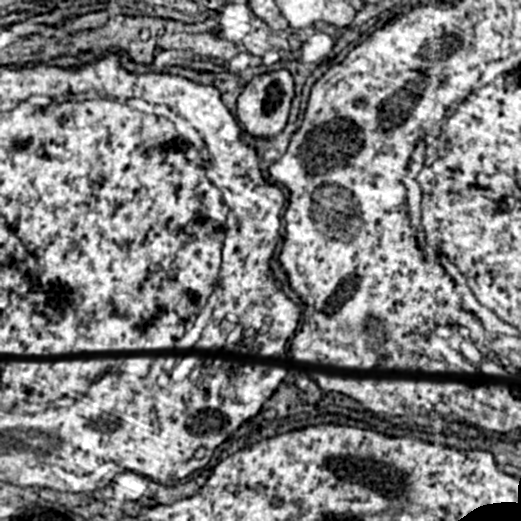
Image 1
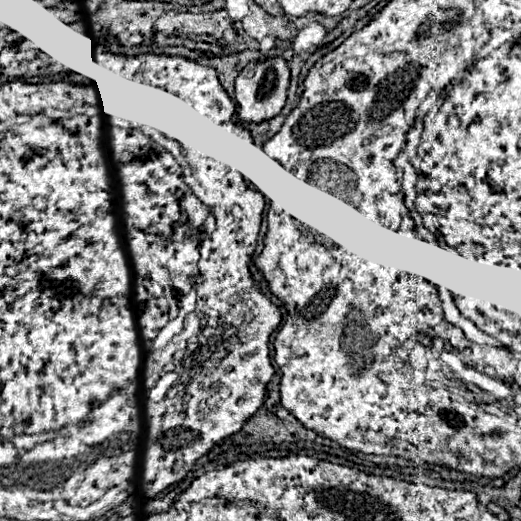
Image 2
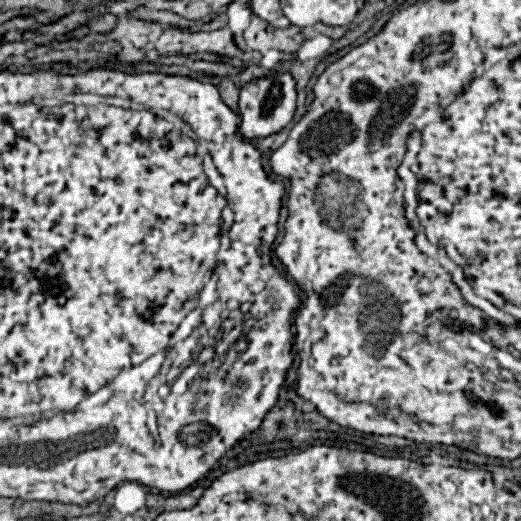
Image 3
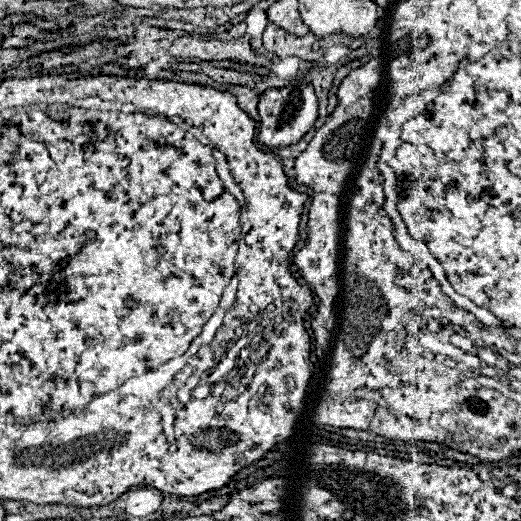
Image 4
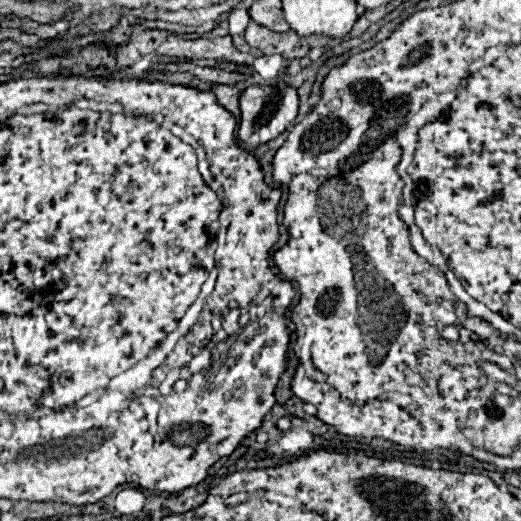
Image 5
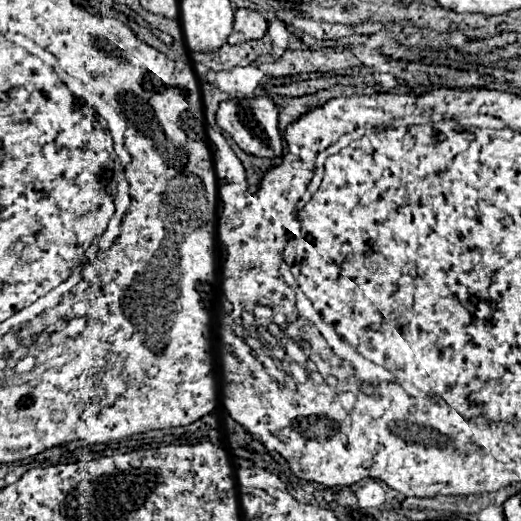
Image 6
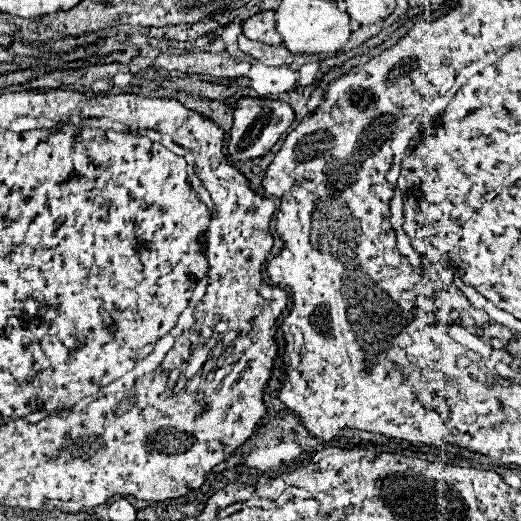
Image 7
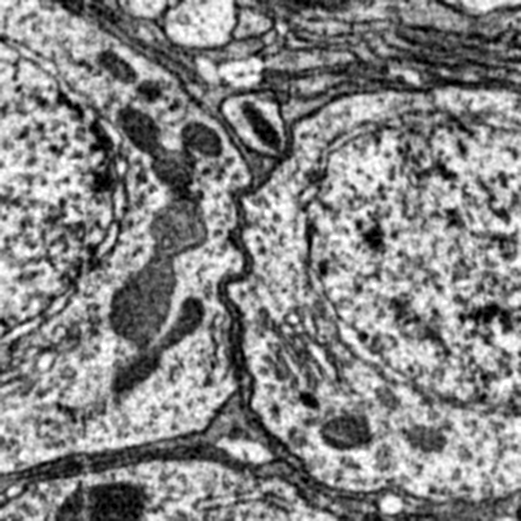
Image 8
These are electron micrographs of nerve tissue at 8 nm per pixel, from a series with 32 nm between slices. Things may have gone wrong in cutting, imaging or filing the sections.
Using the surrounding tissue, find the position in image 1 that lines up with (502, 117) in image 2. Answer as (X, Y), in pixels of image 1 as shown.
(500, 137)

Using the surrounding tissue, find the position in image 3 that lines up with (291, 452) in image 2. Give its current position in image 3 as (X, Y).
(309, 441)

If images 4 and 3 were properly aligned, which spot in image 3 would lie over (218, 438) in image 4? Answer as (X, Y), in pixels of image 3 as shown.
(196, 432)

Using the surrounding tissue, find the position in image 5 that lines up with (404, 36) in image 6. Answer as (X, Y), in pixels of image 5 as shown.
(116, 26)

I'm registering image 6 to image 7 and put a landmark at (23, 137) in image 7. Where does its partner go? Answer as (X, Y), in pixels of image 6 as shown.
(490, 139)

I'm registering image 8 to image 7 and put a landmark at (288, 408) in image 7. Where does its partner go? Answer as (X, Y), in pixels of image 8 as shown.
(225, 400)

